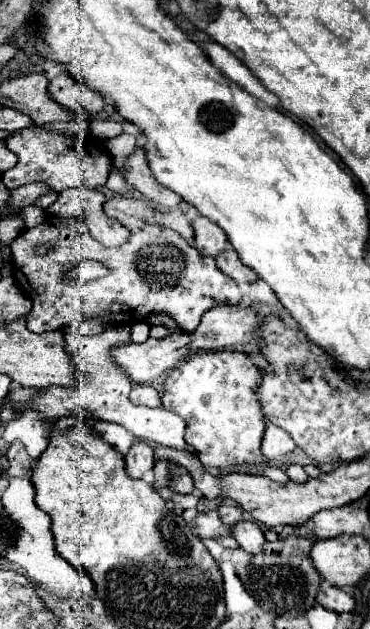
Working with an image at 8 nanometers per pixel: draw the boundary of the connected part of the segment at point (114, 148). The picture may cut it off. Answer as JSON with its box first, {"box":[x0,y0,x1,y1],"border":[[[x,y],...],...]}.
{"box":[107,133,137,167],"border":[[[121,133],[121,135],[113,137],[113,139],[107,139],[107,149],[109,149],[109,153],[113,155],[117,167],[123,167],[125,157],[127,157],[135,147],[137,147],[137,139],[135,139],[133,135]]]}

